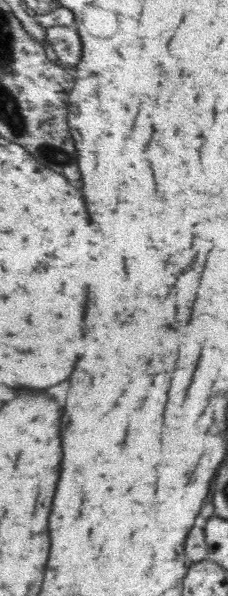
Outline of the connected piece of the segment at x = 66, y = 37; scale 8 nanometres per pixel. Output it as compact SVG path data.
M53 26L46 31L47 45L57 53L59 61L76 67L82 56L82 42L74 26Z

